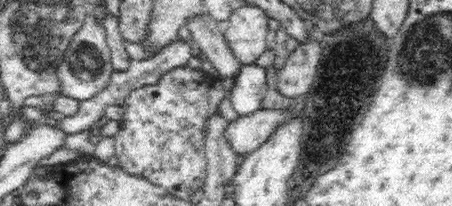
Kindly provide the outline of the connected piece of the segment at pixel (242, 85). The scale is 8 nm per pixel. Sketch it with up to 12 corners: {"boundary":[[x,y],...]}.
{"boundary":[[242,65],[226,92],[233,109],[247,116],[261,109],[267,72]]}

